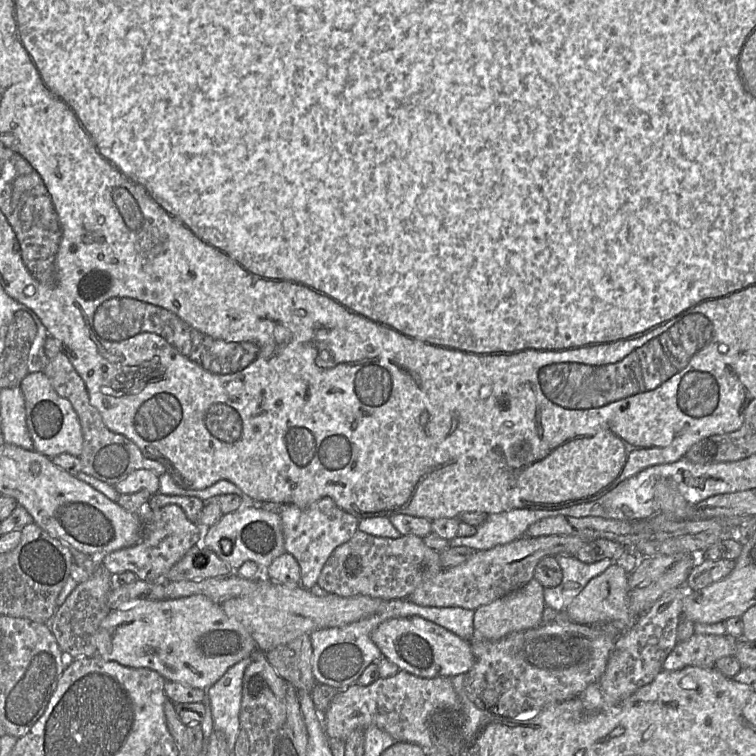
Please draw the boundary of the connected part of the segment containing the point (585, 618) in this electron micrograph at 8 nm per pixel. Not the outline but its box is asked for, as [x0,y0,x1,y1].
[565,563,629,625]

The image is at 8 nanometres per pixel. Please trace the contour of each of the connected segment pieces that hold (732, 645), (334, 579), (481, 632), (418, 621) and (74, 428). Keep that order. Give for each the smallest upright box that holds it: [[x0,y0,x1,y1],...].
[[663,634,739,671],[317,529,443,600],[474,578,546,641],[371,615,475,678],[20,372,83,458]]

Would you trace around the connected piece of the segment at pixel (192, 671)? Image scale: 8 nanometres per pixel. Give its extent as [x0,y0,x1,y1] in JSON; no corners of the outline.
[95,595,257,691]

